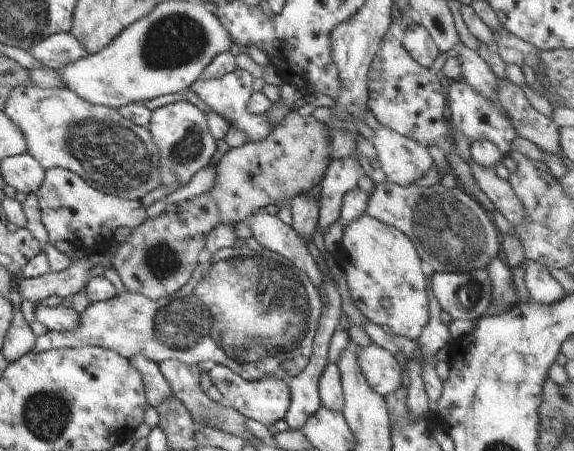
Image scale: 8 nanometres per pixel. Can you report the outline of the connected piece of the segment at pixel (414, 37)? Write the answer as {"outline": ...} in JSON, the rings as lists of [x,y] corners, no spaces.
{"outline":[[[415,23],[404,32],[401,44],[408,52],[408,55],[426,69],[430,69],[430,66],[440,53],[428,30],[418,23]]]}

